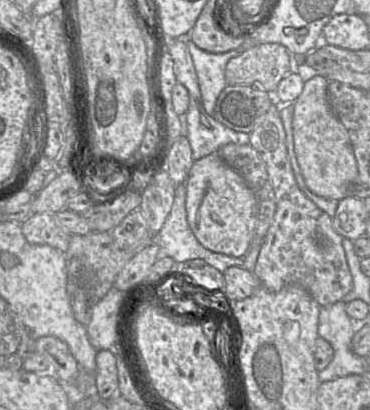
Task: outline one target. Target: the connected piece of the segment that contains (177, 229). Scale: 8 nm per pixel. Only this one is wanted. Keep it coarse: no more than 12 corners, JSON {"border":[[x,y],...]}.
{"border":[[186,184],[161,230],[152,236],[156,260],[202,259],[221,273],[243,267],[243,258],[215,253],[200,244],[188,225]]}

